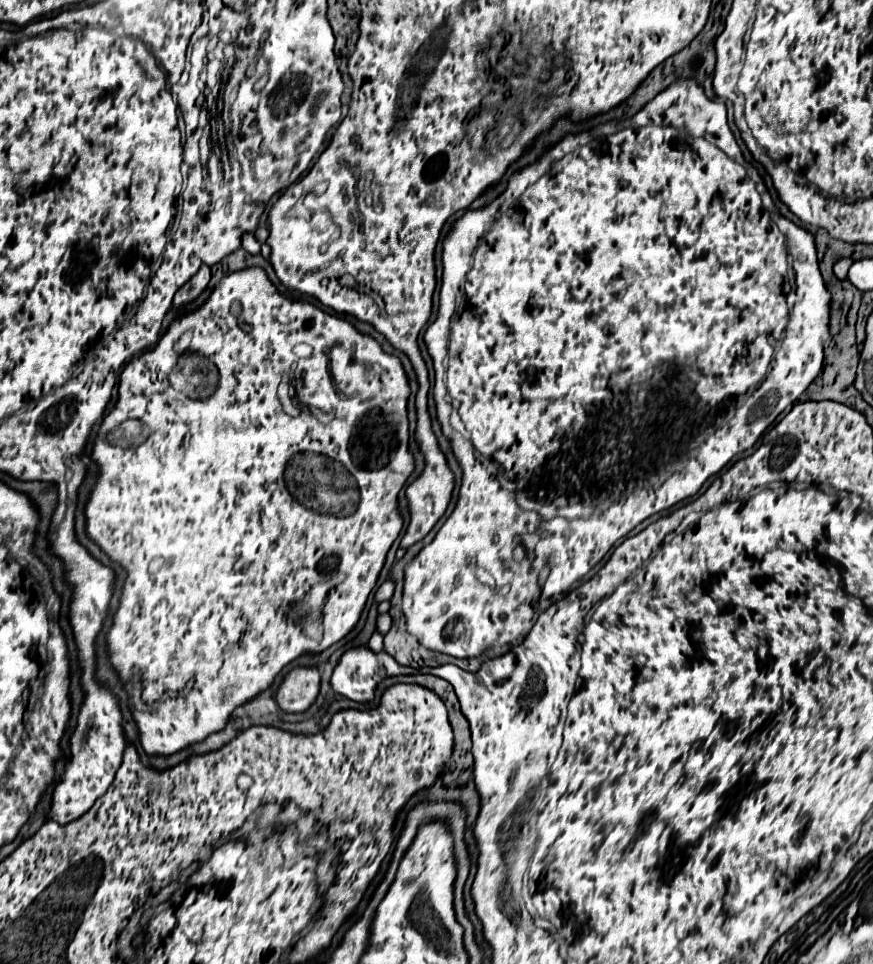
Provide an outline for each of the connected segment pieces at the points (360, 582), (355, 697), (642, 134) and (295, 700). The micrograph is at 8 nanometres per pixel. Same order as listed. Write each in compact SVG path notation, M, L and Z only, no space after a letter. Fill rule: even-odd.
M248 267L248 269L242 269L242 271L236 271L236 273L232 273L232 275L228 275L228 277L224 277L220 283L218 283L218 287L214 289L214 293L210 295L210 299L202 305L202 307L198 307L196 311L192 311L192 313L188 313L188 315L182 315L180 319L176 319L170 327L168 327L168 331L166 331L166 335L160 339L160 343L154 347L154 349L150 349L150 351L146 351L142 357L138 357L138 359L134 359L134 361L130 361L126 367L124 367L124 371L122 371L122 375L120 375L120 383L118 383L118 403L116 403L116 407L106 415L106 419L104 419L104 423L102 423L102 427L100 427L100 431L98 431L98 441L94 443L94 461L100 465L100 479L98 479L98 483L96 483L96 487L94 487L94 491L92 491L92 497L90 497L90 501L88 501L88 505L86 505L86 529L88 529L88 535L110 555L110 559L114 559L114 561L118 561L126 571L128 571L128 577L126 577L126 585L124 585L124 589L122 589L122 599L120 599L120 607L118 607L118 611L116 611L116 615L114 615L114 625L112 625L112 629L108 631L108 649L110 649L110 659L112 659L112 665L116 667L116 671L120 673L120 677L122 679L128 679L128 673L134 673L134 669L138 671L138 677L142 677L142 687L144 687L144 691L141 693L142 702L147 704L150 707L146 707L146 709L142 709L142 711L136 711L136 715L134 715L134 719L136 719L136 723L138 723L138 731L140 731L140 741L142 741L142 749L146 751L146 755L154 755L154 753L158 753L158 755L172 755L172 753L176 753L176 751L180 751L180 749L184 749L184 747L188 747L188 745L192 745L192 743L198 743L198 741L202 741L202 737L208 737L210 733L216 733L216 731L220 731L224 725L226 725L226 721L228 721L228 717L230 717L230 713L232 713L232 709L236 707L236 705L242 705L244 701L248 701L248 699L252 699L252 697L256 697L256 693L258 691L264 691L272 681L274 681L274 677L280 673L280 669L284 667L284 665L288 665L292 659L296 659L298 655L302 655L302 653L306 653L306 651L314 651L314 653L320 653L320 651L324 651L326 647L330 647L332 643L336 643L336 641L340 641L348 631L352 631L352 627L358 623L358 619L360 619L360 613L362 613L362 609L364 609L364 603L366 603L366 599L368 599L368 595L370 595L370 591L374 589L374 585L376 585L376 579L378 579L378 575L380 575L380 569L382 569L382 565L384 565L384 559L386 559L386 553L388 553L388 549L390 549L390 545L394 543L394 539L398 537L398 533L400 533L400 529L402 529L402 517L398 515L398 493L400 493L400 489L404 487L404 483L406 483L406 479L410 477L410 473L412 473L412 469L414 469L414 459L412 459L412 455L408 453L408 439L410 439L410 435L408 435L408 415L406 415L406 401L408 401L408 395L410 395L410 387L408 387L408 379L406 379L406 373L404 373L404 369L402 369L402 365L400 365L400 361L396 359L396 357L392 357L392 355L386 355L382 349L380 349L380 345L374 341L374 338L371 336L364 334L357 330L353 325L344 320L343 318L338 319L338 317L334 317L328 313L325 313L322 309L318 309L318 307L314 307L314 305L310 305L310 303L302 303L302 301L292 301L292 299L288 299L288 297L284 297L284 295L280 295L278 293L278 289L272 285L272 281L266 277L266 273L264 273L264 269L260 269L260 267ZM316 341L322 341L322 347L326 347L324 349L324 355L330 355L330 349L334 349L336 345L344 345L344 343L360 343L360 347L352 347L352 369L350 369L350 377L346 377L346 387L336 387L336 393L334 393L334 389L330 389L330 387L318 387L320 389L320 393L324 393L324 395L336 395L336 399L330 403L330 407L326 407L326 409L322 409L324 413L334 413L334 415L330 415L330 421L306 421L306 415L300 415L302 419L300 421L296 421L296 425L294 427L290 427L290 417L287 415L282 408L280 399L278 399L278 385L280 385L280 381L282 381L282 375L288 375L290 373L290 359L298 359L294 353L292 353L292 349L298 345L298 343L310 343L310 345L314 345ZM128 419L140 419L140 421L144 421L144 423L148 423L154 431L152 431L152 435L144 441L144 443L140 443L138 447L118 447L118 445L112 445L110 441L108 441L108 435L116 429L116 427L120 427L124 421L128 421ZM352 475L356 477L356 481L358 481L358 487L360 487L360 503L358 503L358 507L355 513L352 515L348 515L348 513L352 513L352 509L356 509L356 481L352 481ZM320 513L336 513L336 517L320 517ZM322 561L326 561L326 567L324 567L324 571L332 571L330 569L330 565L334 565L334 567L338 567L338 565L342 565L344 563L344 573L346 573L346 577L344 577L344 581L342 583L338 583L338 593L328 593L328 597L326 597L326 605L324 605L324 613L322 613L322 637L320 639L312 639L312 637L308 637L302 629L296 629L288 619L286 619L286 615L284 615L284 607L288 605L288 603L296 603L296 601L300 601L304 595L306 595L306 591L310 589L310 585L314 583L314 581L318 581L318 577L322 575L324 577L324 573L320 571L320 563ZM192 673L196 673L196 685L192 685L190 689L186 689L186 691L182 691L184 689L184 685L190 681L190 677L192 677ZM172 691L176 693L172 693L172 697L168 697L168 699L164 699L163 695L165 692Z
M358 645L350 647L334 667L332 689L352 701L366 703L384 677L406 673L410 673L410 667L400 667L386 651L374 653L366 645Z
M678 79L678 81L674 81L670 87L666 87L664 91L660 91L652 101L648 101L648 103L644 105L644 109L636 113L636 117L632 117L632 119L628 119L628 121L612 121L612 123L606 123L606 125L602 125L602 127L588 129L588 131L582 131L582 133L576 133L576 135L574 135L574 133L566 135L562 141L558 141L556 145L552 145L550 149L546 149L546 151L540 155L538 161L534 161L534 163L530 163L530 165L526 165L526 167L522 167L522 169L518 169L516 173L512 173L512 177L508 179L508 185L506 185L506 191L504 191L504 193L500 193L496 199L492 199L492 201L490 201L488 205L484 205L484 207L468 209L460 219L454 221L450 233L444 237L444 243L442 243L442 249L444 249L444 251L442 251L444 275L442 275L442 289L440 289L438 317L436 317L436 321L426 329L426 333L424 333L424 343L426 343L426 347L428 347L428 353L430 353L435 370L433 395L436 403L437 419L441 425L443 434L449 439L452 451L454 451L458 463L460 463L460 469L462 469L462 485L460 485L460 495L458 495L456 507L454 507L454 511L450 513L450 517L446 519L446 523L440 527L440 531L436 533L436 537L432 539L432 543L426 545L426 547L422 547L422 551L420 551L420 553L418 553L418 555L406 565L406 569L404 569L404 595L402 595L402 609L404 609L404 617L406 617L406 627L408 627L408 633L412 633L412 635L414 635L424 647L428 647L428 649L432 649L432 651L438 651L438 653L448 653L448 655L452 655L452 657L478 657L478 655L482 655L486 649L492 649L492 647L506 647L506 645L514 647L514 645L520 645L520 643L524 641L524 637L530 633L530 629L534 627L538 615L544 613L544 611L546 611L550 605L554 605L556 601L560 601L560 599L562 599L562 597L574 587L574 583L576 583L580 577L584 577L584 575L586 575L596 563L602 561L602 557L612 549L612 545L614 545L618 539L626 537L626 535L628 535L638 523L642 523L642 521L648 519L650 515L656 515L656 513L660 513L660 511L666 511L666 509L670 509L672 505L676 505L678 501L696 495L698 489L704 485L704 481L706 481L708 477L712 477L714 473L718 473L718 471L720 471L728 461L732 461L738 453L744 453L746 449L750 449L750 447L758 441L758 437L760 437L760 435L772 425L772 421L774 421L774 419L786 409L786 405L796 403L796 399L800 397L800 393L804 393L804 391L808 389L808 385L810 385L810 383L818 377L818 373L822 371L822 363L824 363L824 341L830 337L830 301L832 301L832 295L830 295L830 291L828 291L828 287L824 285L824 279L822 279L822 275L820 275L814 237L812 237L812 233L806 231L804 227L800 227L800 231L798 231L798 225L794 225L790 219L786 219L784 215L780 215L780 211L774 206L773 199L767 191L764 182L761 193L762 199L760 199L760 193L756 191L756 183L748 177L746 169L744 169L740 163L736 163L732 157L737 162L743 162L744 157L741 154L741 149L732 131L730 131L730 127L728 127L726 105L724 105L722 101L712 101L712 99L708 99L706 93L704 93L704 87L702 87L696 79ZM702 135L712 135L712 143L710 143L706 137L702 137ZM764 209L768 209L768 211L772 213L774 221L780 225L780 229L782 229L784 233L788 233L788 251L786 251L786 235L780 233L778 225L772 221L770 213L764 211ZM788 253L790 253L790 257L792 257L792 267L795 273L795 287L793 290L792 285L788 283L788 269L790 269L790 265L788 265ZM482 457L488 459L488 465L482 461ZM516 487L536 487L536 497L552 497L552 503L554 503L556 507L566 507L566 505L576 507L576 505L582 505L584 511L590 511L590 515L588 515L588 517L578 517L578 519L574 519L574 521L568 521L566 527L572 525L572 531L568 531L568 529L566 529L566 531L556 531L556 525L554 525L556 519L554 519L550 525L546 523L546 531L550 531L550 553L546 553L546 558L535 557L533 560L526 558L522 563L514 563L514 559L512 559L512 547L514 547L516 543L520 543L520 535L522 535L522 533L530 533L530 531L534 531L534 527L536 527L536 523L530 523L530 511L522 511L522 509L516 505ZM470 557L476 559L476 563L478 563L480 567L484 567L488 573L492 573L492 577L496 579L496 587L494 587L494 589L490 589L488 585L484 585L484 583L480 583L480 581L476 579L474 571L470 569ZM500 559L506 559L506 561L508 561L508 567L510 567L508 573L504 573L504 571L500 569ZM504 585L510 585L510 591L508 591L504 597L496 595L498 589L502 589Z
M294 667L288 671L284 681L278 687L276 701L282 711L296 713L306 711L320 691L320 671L318 667Z

